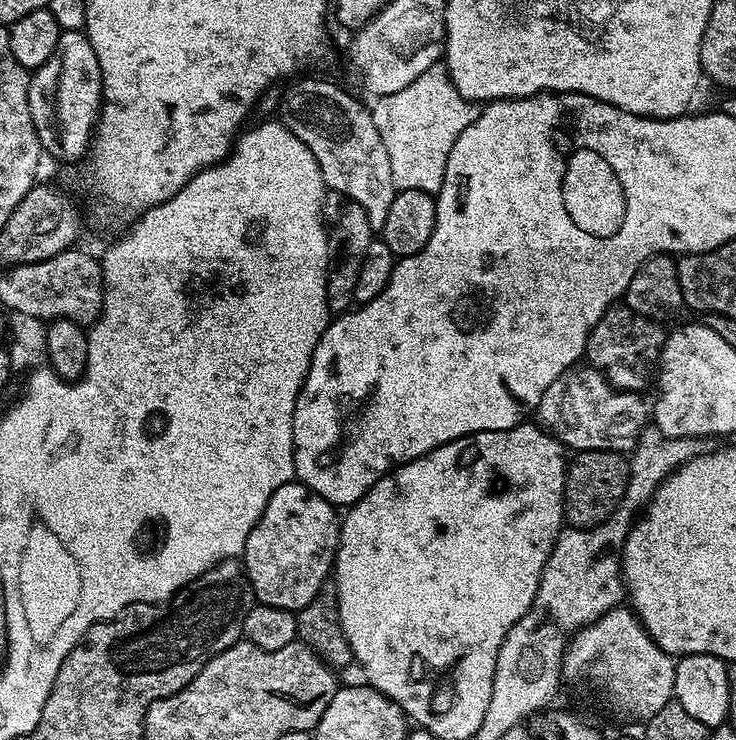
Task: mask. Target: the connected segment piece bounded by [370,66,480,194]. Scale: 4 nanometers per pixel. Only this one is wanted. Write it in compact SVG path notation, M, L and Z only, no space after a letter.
M432 67L410 86L403 87L397 93L386 94L371 105L370 111L374 118L374 126L378 126L378 135L382 137L382 146L386 146L386 154L390 157L390 174L394 174L394 182L399 191L420 190L435 194L444 185L446 162L450 158L450 150L454 150L454 142L458 142L458 134L470 126L480 116L480 108L462 94L454 86L443 67Z

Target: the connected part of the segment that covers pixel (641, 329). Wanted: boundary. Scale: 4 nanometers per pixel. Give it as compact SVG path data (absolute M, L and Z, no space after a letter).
M609 306L606 314L594 326L594 330L588 339L588 351L586 360L591 367L597 368L599 372L608 380L614 388L622 392L643 393L643 388L647 386L648 379L653 379L660 363L660 351L663 349L664 339L666 337L665 329L657 321L638 314L634 309L627 306Z

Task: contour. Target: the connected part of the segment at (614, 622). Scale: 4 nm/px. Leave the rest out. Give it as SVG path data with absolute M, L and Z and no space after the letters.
M631 607L612 608L593 624L579 628L564 649L560 675L565 685L597 692L604 704L624 720L647 722L662 706L673 703L676 660L650 638Z

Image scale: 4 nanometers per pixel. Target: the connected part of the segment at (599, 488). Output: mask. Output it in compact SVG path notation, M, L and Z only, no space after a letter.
M578 452L564 476L564 518L571 527L592 528L602 523L622 502L628 485L628 460L618 452Z

